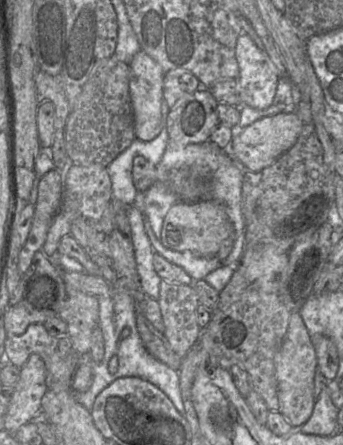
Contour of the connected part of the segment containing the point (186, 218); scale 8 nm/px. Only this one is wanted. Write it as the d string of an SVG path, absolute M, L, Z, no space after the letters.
M204 199L193 203L178 202L171 206L158 239L172 251L191 251L197 256L225 260L231 253L234 238L234 228L223 204L213 199Z

